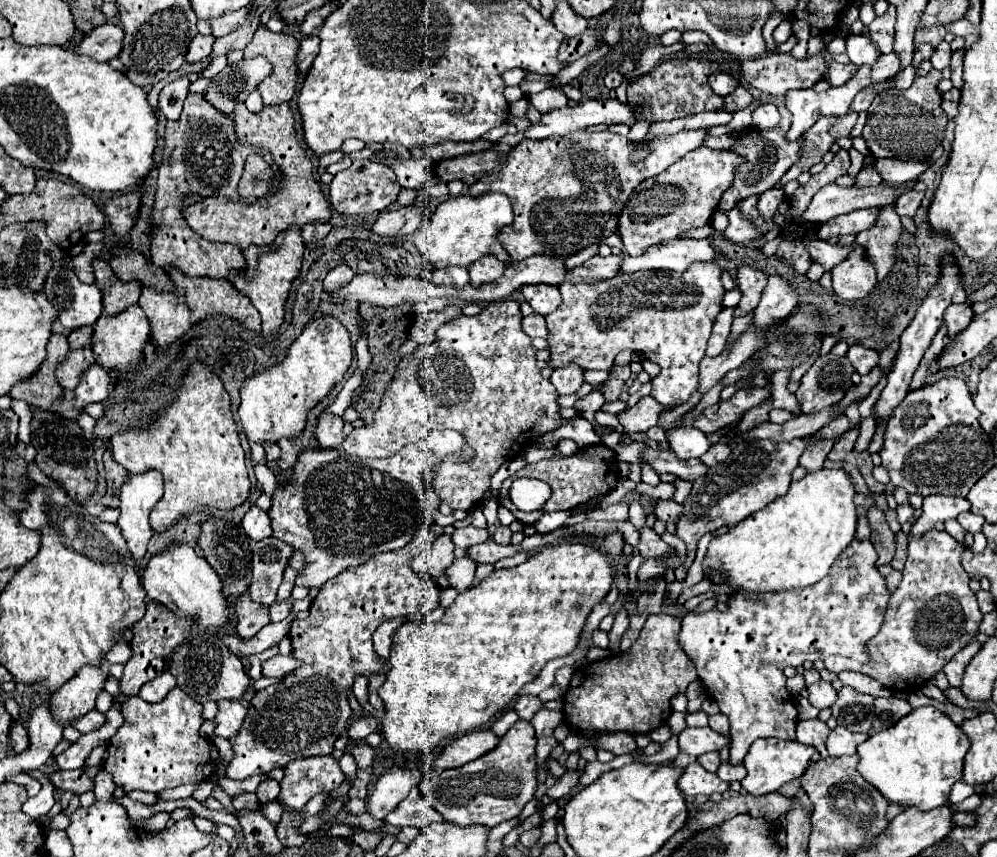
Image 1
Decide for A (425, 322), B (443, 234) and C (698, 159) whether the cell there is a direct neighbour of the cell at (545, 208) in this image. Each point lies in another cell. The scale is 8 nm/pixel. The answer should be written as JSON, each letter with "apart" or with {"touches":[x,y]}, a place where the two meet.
{"A":"apart","B":{"touches":[505,225]},"C":{"touches":[649,177]}}

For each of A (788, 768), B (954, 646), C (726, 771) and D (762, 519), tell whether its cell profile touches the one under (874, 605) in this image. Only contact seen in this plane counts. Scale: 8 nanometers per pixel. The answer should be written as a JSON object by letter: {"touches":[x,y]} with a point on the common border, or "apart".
{"A":{"touches":[765,737]},"B":{"touches":[881,625]},"C":{"touches":[735,764]},"D":{"touches":[803,587]}}

